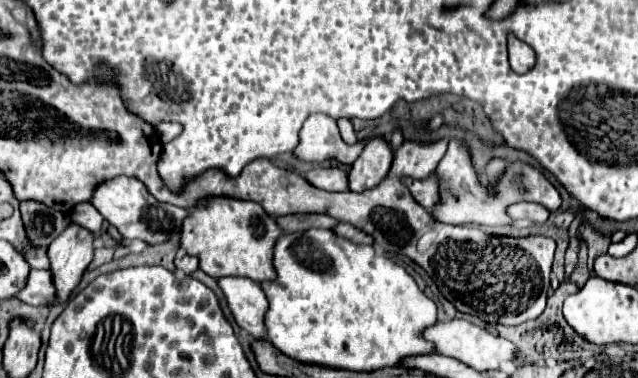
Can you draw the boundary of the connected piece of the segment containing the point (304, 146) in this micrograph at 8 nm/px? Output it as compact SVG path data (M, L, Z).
M324 113L310 115L300 129L300 143L292 151L296 159L310 163L324 163L336 159L342 165L352 165L362 153L364 145L346 145L340 137L338 125Z

